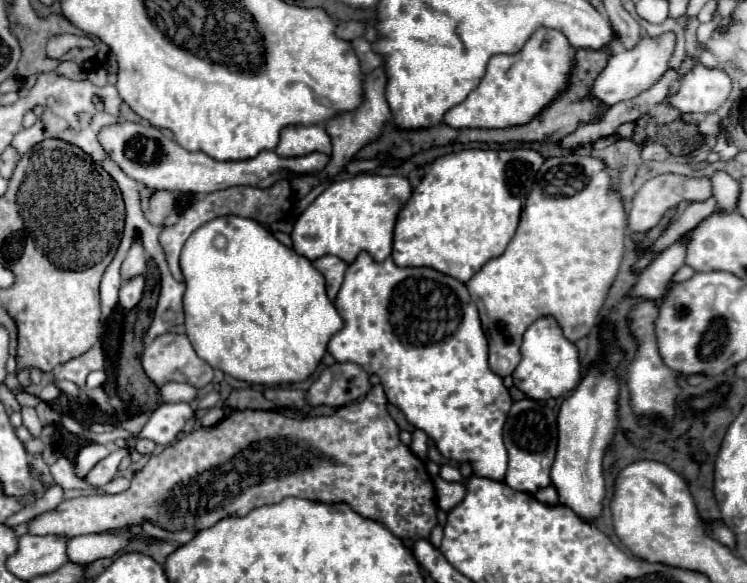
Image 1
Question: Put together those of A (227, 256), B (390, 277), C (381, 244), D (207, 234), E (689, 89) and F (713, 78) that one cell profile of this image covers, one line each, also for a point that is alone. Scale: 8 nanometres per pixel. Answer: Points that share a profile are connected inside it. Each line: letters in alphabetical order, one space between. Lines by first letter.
A D
B
C
E F

